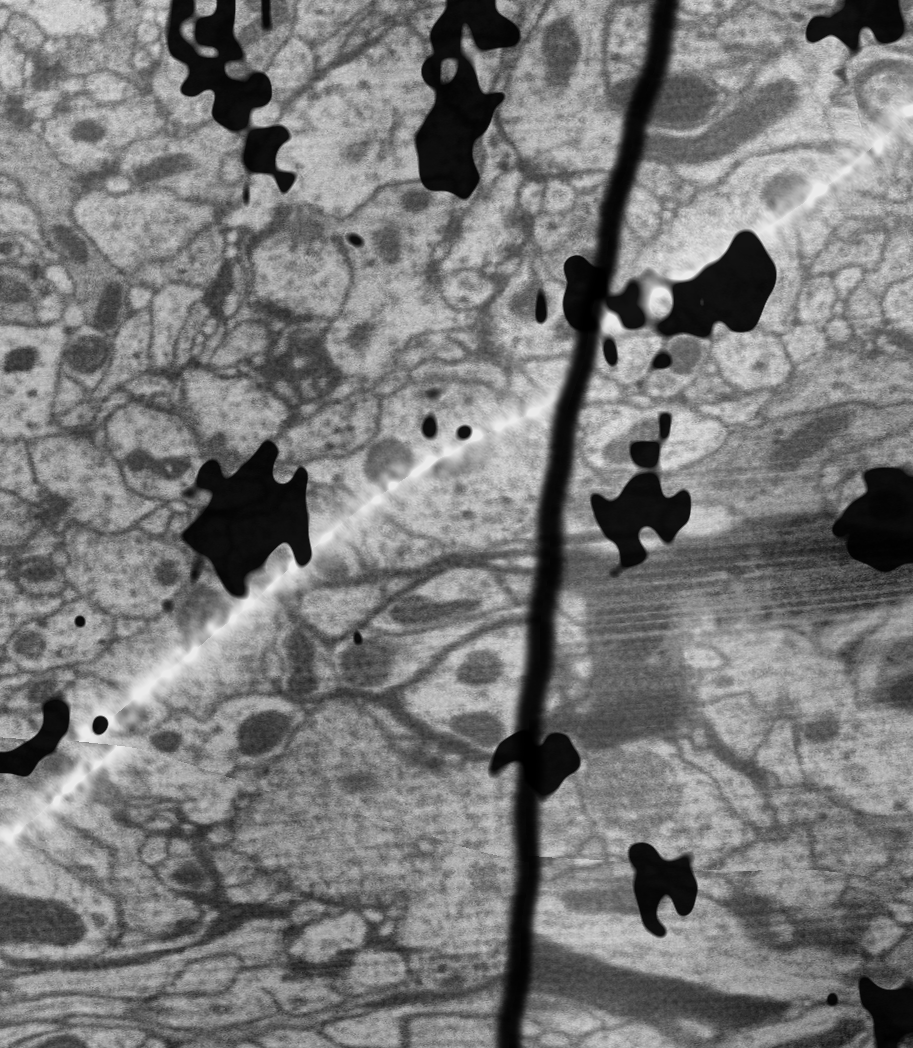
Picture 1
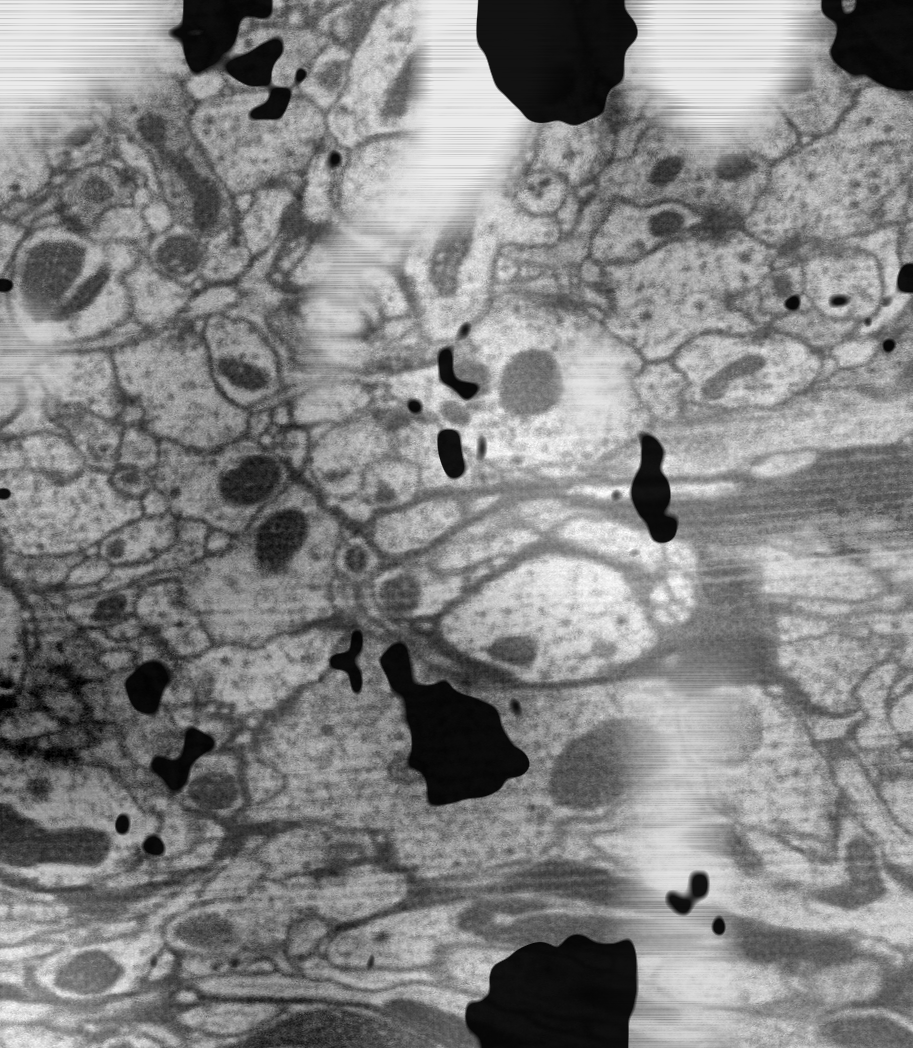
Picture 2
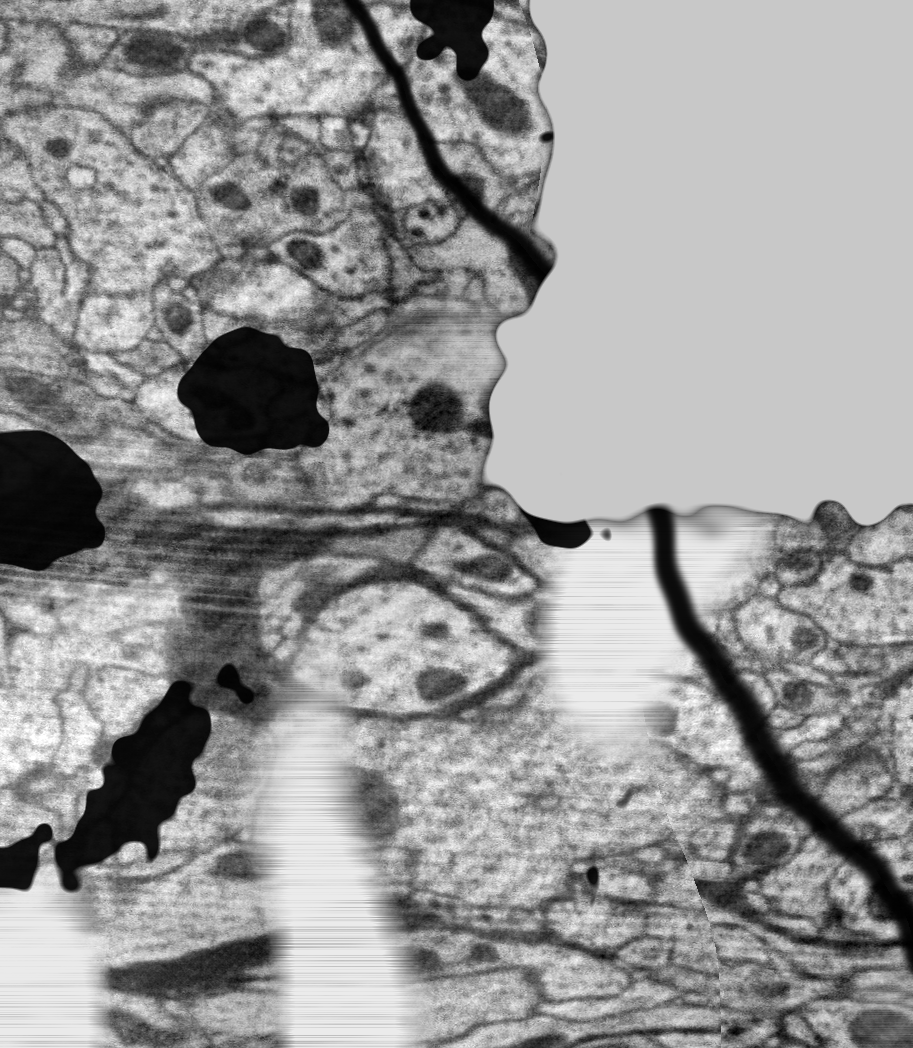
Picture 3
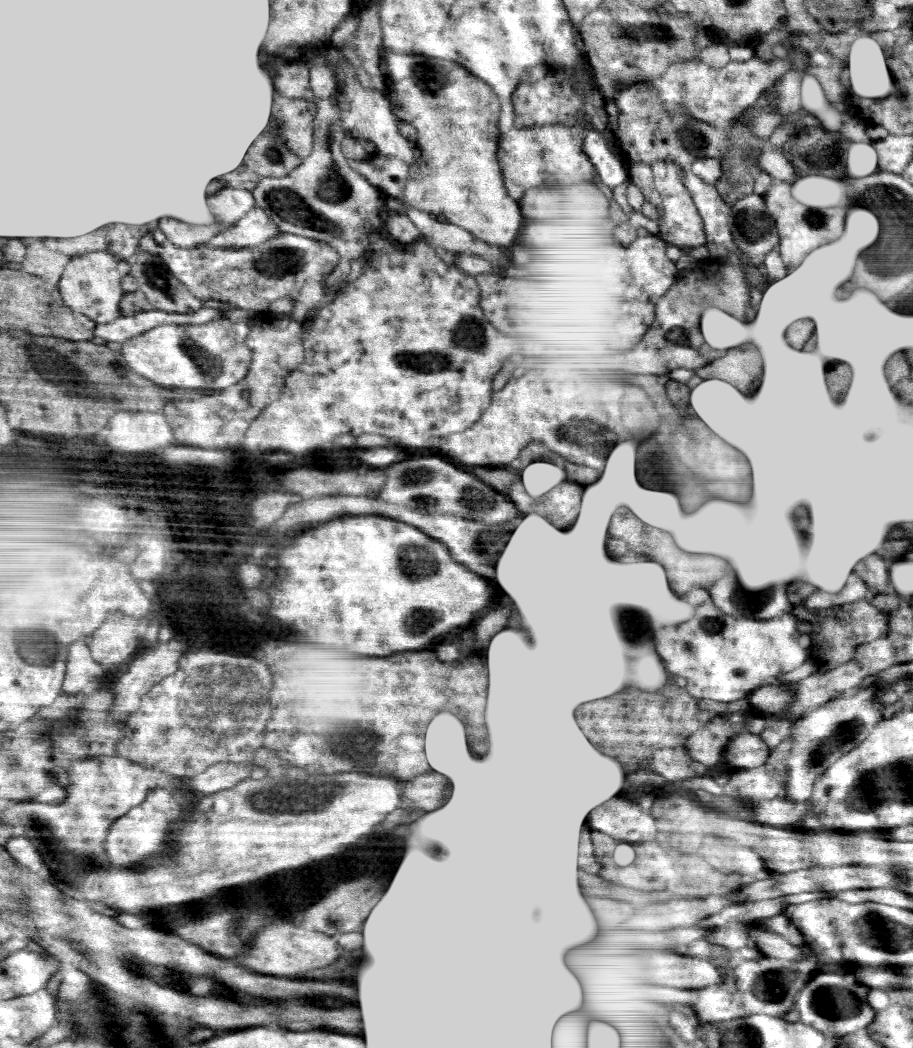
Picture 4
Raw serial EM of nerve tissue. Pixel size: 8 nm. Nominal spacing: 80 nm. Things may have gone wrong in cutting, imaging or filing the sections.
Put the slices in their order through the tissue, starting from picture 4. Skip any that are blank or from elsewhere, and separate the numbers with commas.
4, 1, 3, 2

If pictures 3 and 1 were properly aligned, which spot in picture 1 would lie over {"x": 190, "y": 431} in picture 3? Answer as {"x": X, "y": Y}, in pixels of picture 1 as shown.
{"x": 668, "y": 459}

